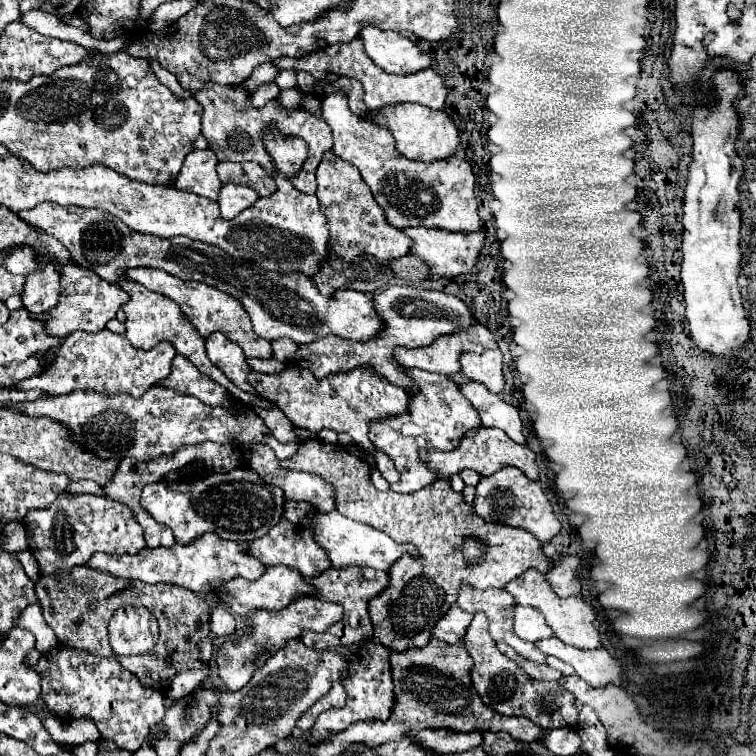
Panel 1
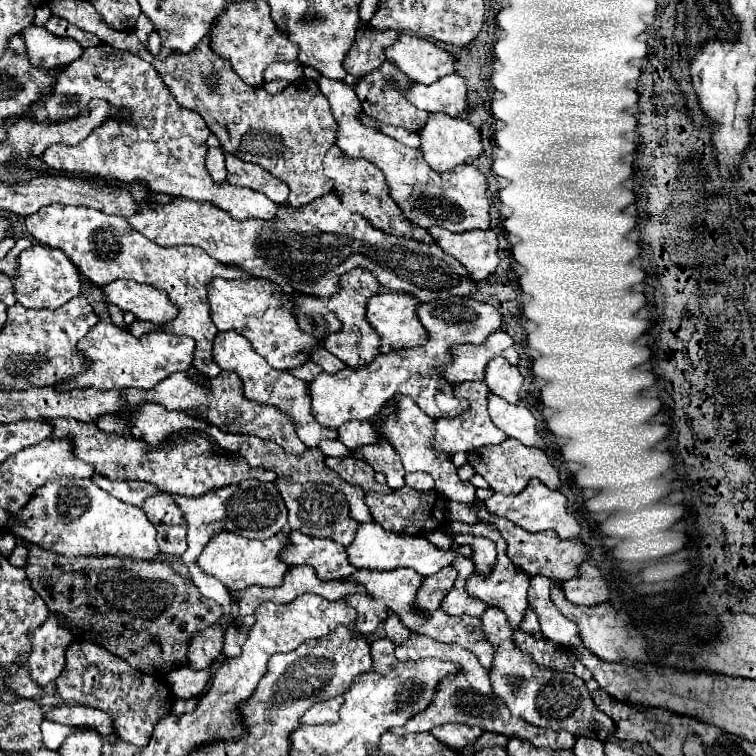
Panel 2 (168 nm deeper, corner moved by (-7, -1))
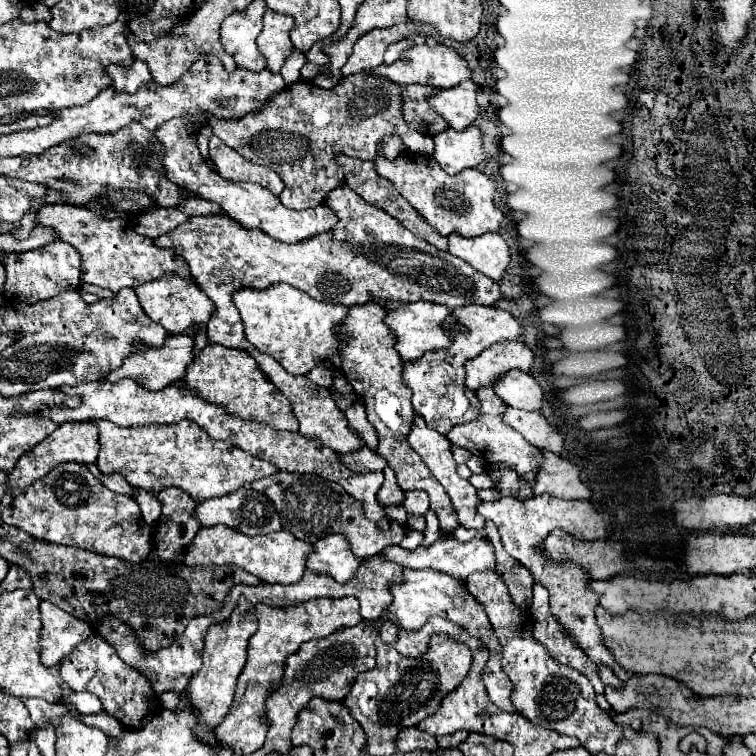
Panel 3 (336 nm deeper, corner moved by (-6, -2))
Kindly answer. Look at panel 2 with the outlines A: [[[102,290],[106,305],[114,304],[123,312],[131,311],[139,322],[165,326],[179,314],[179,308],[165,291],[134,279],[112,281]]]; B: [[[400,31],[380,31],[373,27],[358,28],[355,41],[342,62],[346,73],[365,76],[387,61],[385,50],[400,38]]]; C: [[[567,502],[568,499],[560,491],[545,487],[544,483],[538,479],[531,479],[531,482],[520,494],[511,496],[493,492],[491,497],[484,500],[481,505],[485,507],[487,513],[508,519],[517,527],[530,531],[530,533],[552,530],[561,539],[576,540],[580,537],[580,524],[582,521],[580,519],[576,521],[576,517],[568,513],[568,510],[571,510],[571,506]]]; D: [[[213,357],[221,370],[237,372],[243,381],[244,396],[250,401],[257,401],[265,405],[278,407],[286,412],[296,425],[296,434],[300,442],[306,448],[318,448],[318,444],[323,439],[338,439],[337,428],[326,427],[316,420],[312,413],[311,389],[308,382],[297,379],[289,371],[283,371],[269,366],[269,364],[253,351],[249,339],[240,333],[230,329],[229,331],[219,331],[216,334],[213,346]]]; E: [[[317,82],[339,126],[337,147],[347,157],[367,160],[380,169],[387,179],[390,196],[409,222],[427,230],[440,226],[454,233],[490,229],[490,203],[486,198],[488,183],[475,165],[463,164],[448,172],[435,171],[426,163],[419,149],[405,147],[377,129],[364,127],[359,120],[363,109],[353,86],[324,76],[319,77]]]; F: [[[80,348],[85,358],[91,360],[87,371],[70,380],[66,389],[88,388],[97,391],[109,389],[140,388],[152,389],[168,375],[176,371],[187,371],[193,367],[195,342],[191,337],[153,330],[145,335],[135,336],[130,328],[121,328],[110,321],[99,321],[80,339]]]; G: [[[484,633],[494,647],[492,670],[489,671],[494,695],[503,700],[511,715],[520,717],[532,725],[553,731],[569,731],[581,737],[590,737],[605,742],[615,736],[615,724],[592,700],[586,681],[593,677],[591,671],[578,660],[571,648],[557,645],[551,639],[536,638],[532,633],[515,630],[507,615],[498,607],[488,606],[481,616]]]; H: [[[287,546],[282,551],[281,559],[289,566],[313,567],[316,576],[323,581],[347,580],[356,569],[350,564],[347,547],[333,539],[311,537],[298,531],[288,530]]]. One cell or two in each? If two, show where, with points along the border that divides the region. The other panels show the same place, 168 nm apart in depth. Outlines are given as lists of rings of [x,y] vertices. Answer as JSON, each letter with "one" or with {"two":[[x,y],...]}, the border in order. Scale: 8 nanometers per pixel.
{"A":"one","B":"one","C":"one","D":"one","E":"one","F":"one","G":{"two":[[516,631],[513,634],[514,642],[536,662],[544,666],[573,672],[585,681]]},"H":"one"}

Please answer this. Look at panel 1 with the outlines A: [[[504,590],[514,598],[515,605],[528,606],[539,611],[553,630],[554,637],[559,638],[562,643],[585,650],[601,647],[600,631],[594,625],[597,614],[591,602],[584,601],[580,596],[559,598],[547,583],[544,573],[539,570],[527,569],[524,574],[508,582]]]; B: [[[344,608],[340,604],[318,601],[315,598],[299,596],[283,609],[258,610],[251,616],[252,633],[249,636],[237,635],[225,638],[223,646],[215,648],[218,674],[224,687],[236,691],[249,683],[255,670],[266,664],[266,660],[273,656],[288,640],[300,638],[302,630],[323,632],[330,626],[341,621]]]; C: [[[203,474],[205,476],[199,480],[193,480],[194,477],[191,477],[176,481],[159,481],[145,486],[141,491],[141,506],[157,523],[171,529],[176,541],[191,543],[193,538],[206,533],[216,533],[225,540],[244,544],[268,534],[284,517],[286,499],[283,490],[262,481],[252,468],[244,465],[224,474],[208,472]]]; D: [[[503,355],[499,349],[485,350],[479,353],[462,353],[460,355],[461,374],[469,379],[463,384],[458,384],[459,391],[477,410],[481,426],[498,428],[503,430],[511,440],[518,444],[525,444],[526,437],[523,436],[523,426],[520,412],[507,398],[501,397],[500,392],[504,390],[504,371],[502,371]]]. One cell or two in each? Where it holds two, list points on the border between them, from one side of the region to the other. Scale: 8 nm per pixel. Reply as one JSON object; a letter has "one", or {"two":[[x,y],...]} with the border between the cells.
{"A":"one","B":"one","C":"one","D":{"two":[[469,380],[475,379],[499,395]]}}

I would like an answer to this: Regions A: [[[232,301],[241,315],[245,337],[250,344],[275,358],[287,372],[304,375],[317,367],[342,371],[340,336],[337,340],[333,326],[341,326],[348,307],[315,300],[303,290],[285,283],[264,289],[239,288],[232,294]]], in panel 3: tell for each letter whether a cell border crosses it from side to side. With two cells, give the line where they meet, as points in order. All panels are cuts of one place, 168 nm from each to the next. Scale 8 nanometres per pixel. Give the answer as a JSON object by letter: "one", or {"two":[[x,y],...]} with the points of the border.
{"A":"one"}

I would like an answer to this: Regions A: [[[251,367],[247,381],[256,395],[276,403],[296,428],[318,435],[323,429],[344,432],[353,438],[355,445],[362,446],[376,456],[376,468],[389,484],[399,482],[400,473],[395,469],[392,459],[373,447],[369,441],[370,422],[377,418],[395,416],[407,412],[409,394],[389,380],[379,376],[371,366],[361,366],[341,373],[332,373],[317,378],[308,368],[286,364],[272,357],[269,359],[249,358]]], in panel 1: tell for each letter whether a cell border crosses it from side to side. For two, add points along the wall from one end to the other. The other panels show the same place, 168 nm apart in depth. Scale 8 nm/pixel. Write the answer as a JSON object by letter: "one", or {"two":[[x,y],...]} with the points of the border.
{"A":{"two":[[287,364],[280,371],[274,373],[251,371]]}}

